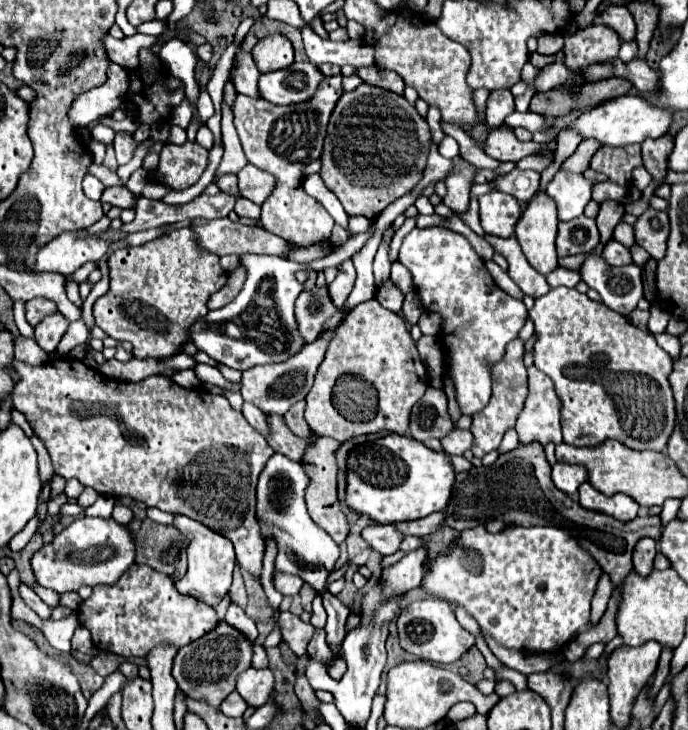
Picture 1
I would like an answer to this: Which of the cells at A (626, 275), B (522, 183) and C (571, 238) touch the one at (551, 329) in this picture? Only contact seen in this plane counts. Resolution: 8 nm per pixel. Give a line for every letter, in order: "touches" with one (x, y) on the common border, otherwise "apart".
A: touches (612, 309)
B: apart
C: apart

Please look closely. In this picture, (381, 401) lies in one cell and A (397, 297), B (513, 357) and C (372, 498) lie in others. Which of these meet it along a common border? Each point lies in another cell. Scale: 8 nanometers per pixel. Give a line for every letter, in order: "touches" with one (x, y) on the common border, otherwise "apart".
A: touches (386, 307)
B: apart
C: touches (399, 433)

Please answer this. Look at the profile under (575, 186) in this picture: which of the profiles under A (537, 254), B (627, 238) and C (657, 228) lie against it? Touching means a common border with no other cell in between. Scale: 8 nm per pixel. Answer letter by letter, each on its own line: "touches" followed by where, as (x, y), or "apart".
A: touches (552, 202)
B: apart
C: apart

